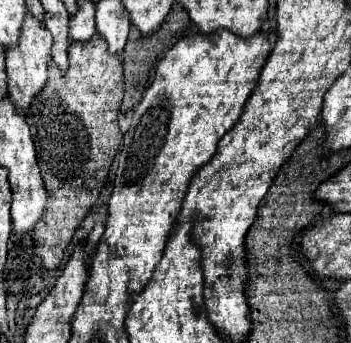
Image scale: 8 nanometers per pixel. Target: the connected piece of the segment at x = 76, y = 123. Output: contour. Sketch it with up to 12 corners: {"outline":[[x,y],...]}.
{"outline":[[100,35],[26,113],[48,191],[34,251],[60,267],[122,143],[122,59]]}

